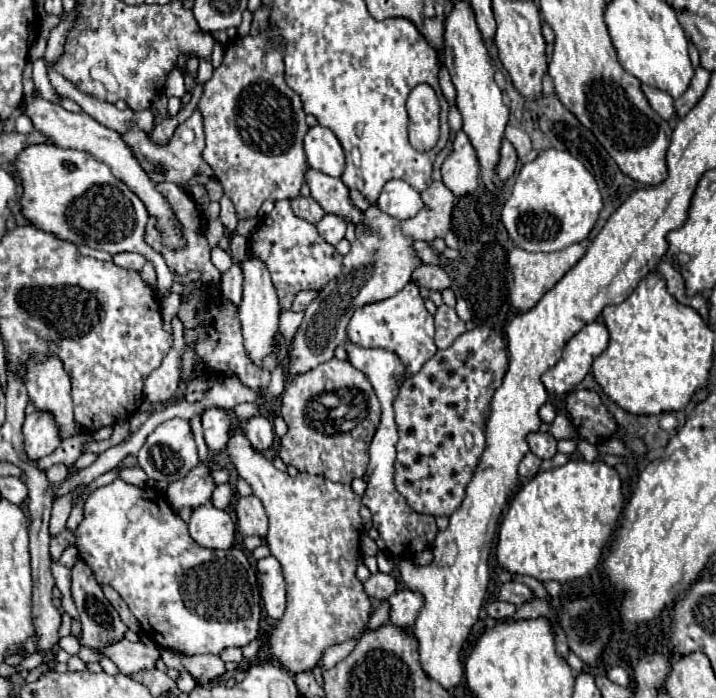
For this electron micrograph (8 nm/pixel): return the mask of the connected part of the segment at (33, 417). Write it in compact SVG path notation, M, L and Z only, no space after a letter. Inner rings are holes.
M46 412L28 414L22 426L22 434L24 434L22 450L30 460L48 456L62 444L62 440L58 438L58 426L54 418L50 418L50 414Z

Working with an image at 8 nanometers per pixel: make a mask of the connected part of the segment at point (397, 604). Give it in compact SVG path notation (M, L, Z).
M408 588L394 592L390 598L390 622L402 628L412 628L414 620L422 608L422 596Z

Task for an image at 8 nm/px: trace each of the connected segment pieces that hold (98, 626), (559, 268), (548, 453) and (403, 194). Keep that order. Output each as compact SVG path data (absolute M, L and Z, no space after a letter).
M78 560L74 564L74 568L72 568L72 600L74 600L76 608L78 608L80 622L82 622L82 644L100 650L106 644L112 644L112 642L122 640L122 636L124 636L124 632L128 628L124 626L124 622L120 620L118 612L112 608L112 604L102 594L98 582L94 580L92 570L82 560Z
M580 244L568 246L558 252L526 252L522 248L514 248L508 254L508 268L512 272L512 284L510 284L510 302L516 310L528 312L536 306L536 302L550 290L554 284L584 256L584 248Z
M542 432L530 434L528 444L530 444L530 452L534 452L542 460L550 460L558 452L556 450L556 438L552 434L542 434Z
M388 180L382 188L382 194L376 206L394 218L406 220L420 212L422 200L420 200L420 194L404 180Z

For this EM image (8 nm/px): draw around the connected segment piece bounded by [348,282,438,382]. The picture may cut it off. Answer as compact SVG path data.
M408 282L392 298L356 308L348 322L348 338L360 348L382 348L398 354L404 366L402 382L406 378L412 378L422 368L422 364L438 350L434 344L434 318L428 314L420 296L420 286L416 282Z

